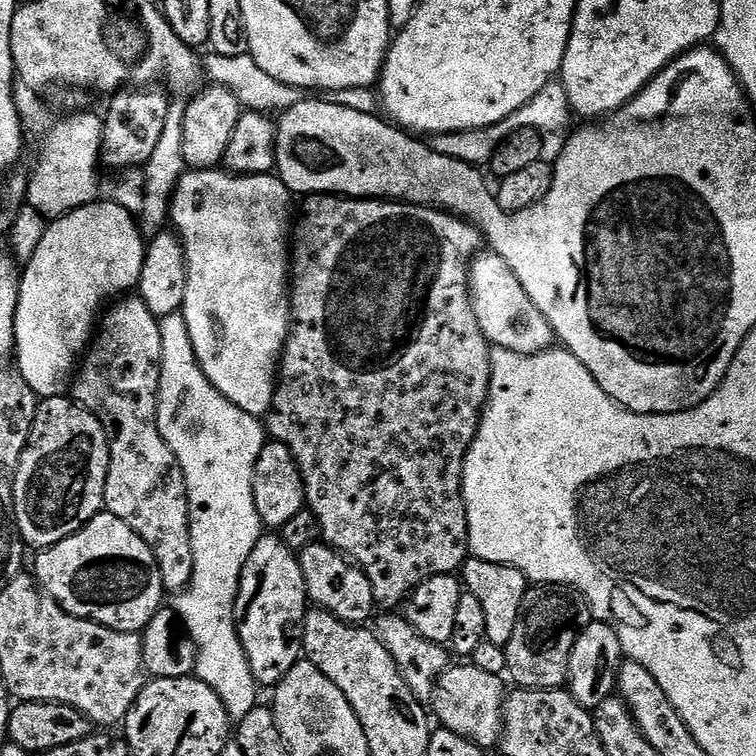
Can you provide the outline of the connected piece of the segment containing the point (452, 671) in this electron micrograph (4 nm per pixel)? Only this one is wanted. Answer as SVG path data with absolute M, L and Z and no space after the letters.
M460 662L460 665L457 666L450 666L445 670L445 672L442 673L442 675L438 678L438 682L434 686L434 690L432 691L432 698L430 701L430 708L431 711L434 713L436 711L436 716L440 721L438 721L439 727L445 728L446 730L450 730L454 734L458 734L462 738L466 738L470 742L474 742L477 744L479 748L485 749L485 750L491 750L493 747L494 749L499 745L500 738L504 734L504 697L506 695L506 687L504 688L505 681L501 679L499 676L495 676L494 674L486 674L486 670L478 670L475 666L473 666L470 662Z

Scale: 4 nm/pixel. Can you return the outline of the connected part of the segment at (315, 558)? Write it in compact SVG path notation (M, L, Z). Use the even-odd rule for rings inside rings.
M323 542L299 549L298 555L308 599L315 607L329 612L331 616L337 616L347 624L364 626L373 619L372 608L377 607L377 602L372 593L370 578L366 578L364 571L356 567L347 556Z

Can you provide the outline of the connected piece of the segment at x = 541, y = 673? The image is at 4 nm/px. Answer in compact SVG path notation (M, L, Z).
M532 586L524 593L518 623L514 625L514 634L507 646L508 666L507 675L512 675L513 685L521 688L537 690L560 690L565 687L568 679L568 663L574 650L574 642L578 633L590 622L590 609L584 597L574 588L567 586Z

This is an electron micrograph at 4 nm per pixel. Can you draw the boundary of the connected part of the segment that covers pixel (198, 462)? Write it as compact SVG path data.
M183 315L163 317L160 320L160 333L162 359L160 360L158 430L161 438L170 446L170 450L174 450L182 466L182 474L188 487L186 495L190 542L194 552L192 577L188 587L175 597L174 611L196 647L194 673L196 679L206 682L206 686L210 686L210 690L214 690L214 694L222 698L222 706L226 706L229 721L239 722L242 718L246 718L246 714L250 714L250 710L258 707L256 700L258 685L238 638L234 610L244 563L246 558L250 558L250 550L254 550L262 535L258 510L254 506L252 483L258 454L266 443L266 428L257 417L246 414L241 408L234 406L234 402L227 400L213 386L210 378L206 378L202 366L196 360L194 346L190 342L190 334L186 330Z

